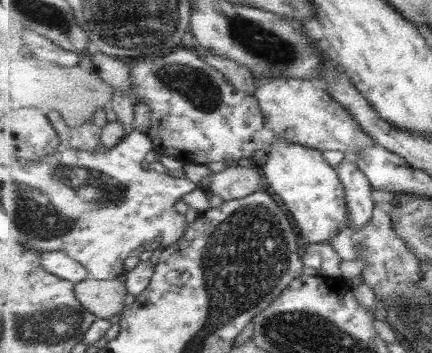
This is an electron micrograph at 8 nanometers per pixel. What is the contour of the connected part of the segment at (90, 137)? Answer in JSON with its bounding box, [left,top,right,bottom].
[47,111,102,151]

